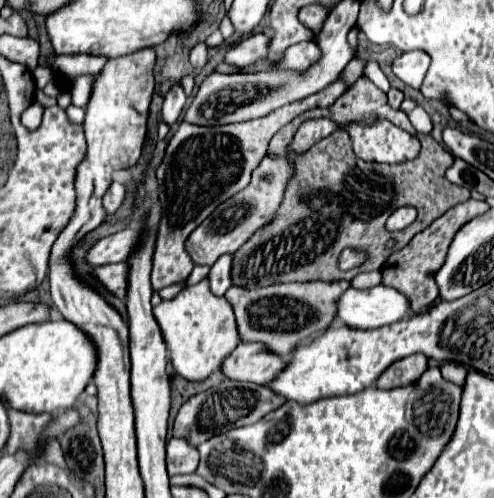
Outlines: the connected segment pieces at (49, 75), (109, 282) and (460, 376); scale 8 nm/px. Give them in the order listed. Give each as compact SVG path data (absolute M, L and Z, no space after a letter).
M39 65L33 72L33 77L36 82L36 87L38 90L42 90L48 82L53 78L53 71L51 68L46 68Z
M112 263L112 265L96 267L94 275L100 279L100 283L108 291L112 291L116 297L120 297L124 301L126 291L128 291L128 271L130 271L128 263Z
M442 363L440 365L440 371L442 371L442 377L454 385L464 385L466 381L466 375L468 375L468 369L464 365L458 365L458 363Z

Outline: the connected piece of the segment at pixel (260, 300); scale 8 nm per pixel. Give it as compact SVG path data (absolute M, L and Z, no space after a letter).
M306 281L276 283L268 287L244 289L232 285L226 299L232 303L242 341L260 341L270 351L290 357L298 343L322 335L336 317L340 295L350 289L350 281Z

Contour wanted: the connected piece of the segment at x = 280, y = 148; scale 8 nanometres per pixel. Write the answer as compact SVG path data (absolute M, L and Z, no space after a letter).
M296 117L296 119L294 119L294 121L290 121L284 129L280 129L280 131L272 137L268 151L278 153L278 155L284 155L284 153L286 153L286 145L288 145L288 143L290 143L290 139L294 137L296 129L300 127L300 123L302 123L302 119L300 119L300 117Z

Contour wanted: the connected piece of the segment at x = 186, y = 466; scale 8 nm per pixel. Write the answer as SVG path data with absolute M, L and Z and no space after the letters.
M178 437L168 439L166 451L168 451L166 465L168 465L170 475L194 473L196 471L196 467L198 467L198 449L194 445L190 445L188 439L178 439Z

